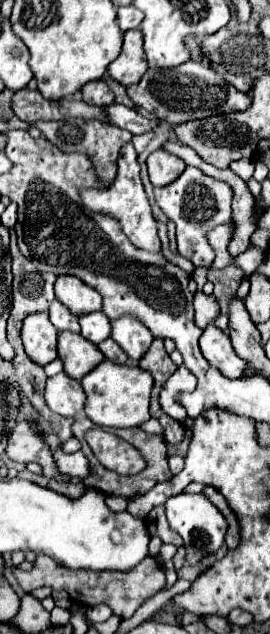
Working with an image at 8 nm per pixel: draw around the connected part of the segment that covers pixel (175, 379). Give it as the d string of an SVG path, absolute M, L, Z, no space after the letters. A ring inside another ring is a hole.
M179 366L179 368L175 370L175 374L173 374L173 376L163 384L163 388L161 388L159 404L161 404L163 412L169 414L171 418L183 422L183 420L187 418L185 408L183 408L183 406L177 406L177 402L173 402L173 394L195 390L195 386L197 386L197 378L193 378L193 374L189 374L189 370L185 370L185 366Z

